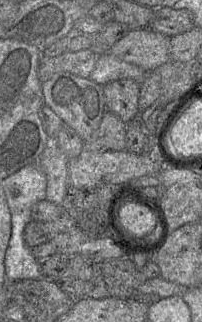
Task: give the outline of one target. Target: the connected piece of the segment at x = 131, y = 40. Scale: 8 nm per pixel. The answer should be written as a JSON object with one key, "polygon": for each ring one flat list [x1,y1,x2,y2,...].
{"polygon":[[151,28,130,29,109,52,150,72,170,60,170,37]]}

